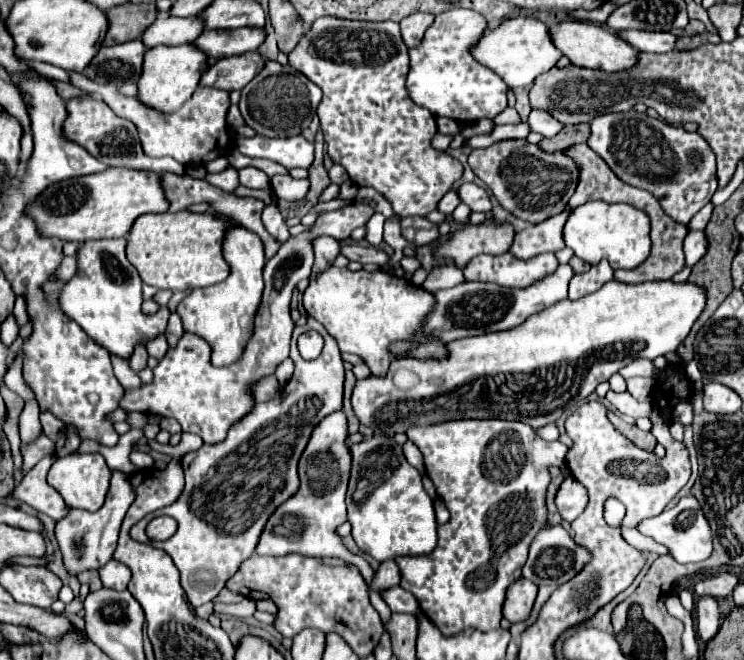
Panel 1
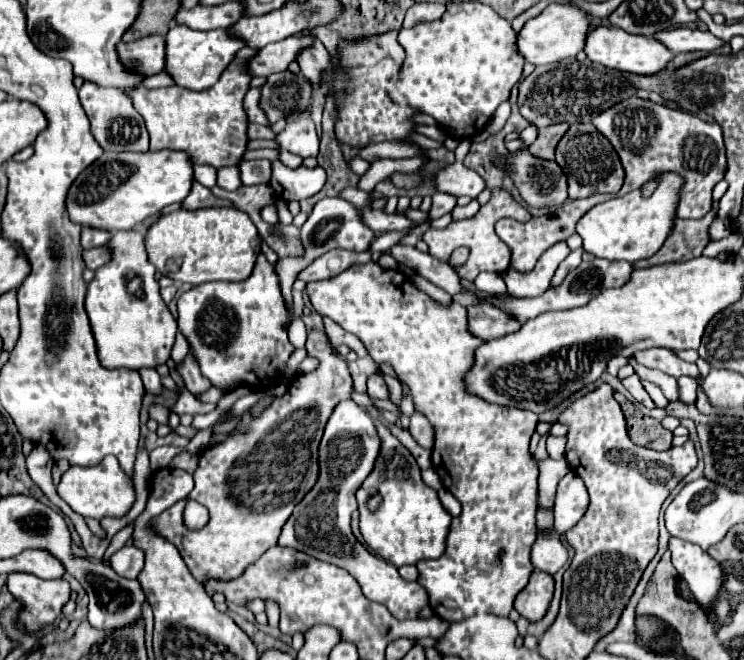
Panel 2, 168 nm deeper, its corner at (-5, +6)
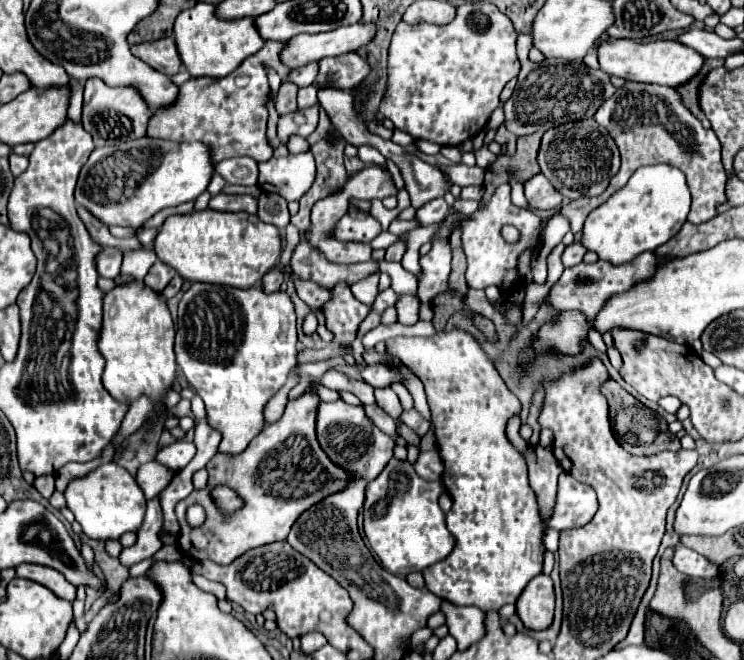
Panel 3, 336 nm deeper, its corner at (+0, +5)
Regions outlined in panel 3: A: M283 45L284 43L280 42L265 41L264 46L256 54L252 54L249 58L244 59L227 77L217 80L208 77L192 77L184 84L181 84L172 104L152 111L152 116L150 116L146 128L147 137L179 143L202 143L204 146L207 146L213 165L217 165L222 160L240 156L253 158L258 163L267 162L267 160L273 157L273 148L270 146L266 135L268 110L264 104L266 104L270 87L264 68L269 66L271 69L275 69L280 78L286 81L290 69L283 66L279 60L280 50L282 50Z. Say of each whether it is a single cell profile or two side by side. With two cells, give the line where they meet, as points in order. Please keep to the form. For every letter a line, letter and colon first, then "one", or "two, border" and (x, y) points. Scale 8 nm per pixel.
A: one

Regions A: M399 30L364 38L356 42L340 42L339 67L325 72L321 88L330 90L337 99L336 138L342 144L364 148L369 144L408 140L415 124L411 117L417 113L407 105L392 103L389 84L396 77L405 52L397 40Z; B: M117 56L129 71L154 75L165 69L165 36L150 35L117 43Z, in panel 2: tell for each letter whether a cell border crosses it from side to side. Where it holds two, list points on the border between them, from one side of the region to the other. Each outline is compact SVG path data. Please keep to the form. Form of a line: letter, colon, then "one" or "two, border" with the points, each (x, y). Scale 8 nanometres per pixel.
A: one
B: one

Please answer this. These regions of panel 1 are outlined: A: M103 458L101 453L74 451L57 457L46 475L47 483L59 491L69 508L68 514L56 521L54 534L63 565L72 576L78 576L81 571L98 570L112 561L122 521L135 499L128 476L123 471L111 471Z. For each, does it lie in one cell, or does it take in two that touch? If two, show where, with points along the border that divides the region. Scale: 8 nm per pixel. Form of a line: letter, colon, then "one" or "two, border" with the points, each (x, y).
A: two, border (112, 471), (109, 490), (100, 507), (96, 510), (69, 509)

